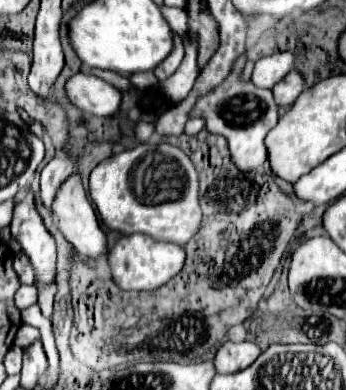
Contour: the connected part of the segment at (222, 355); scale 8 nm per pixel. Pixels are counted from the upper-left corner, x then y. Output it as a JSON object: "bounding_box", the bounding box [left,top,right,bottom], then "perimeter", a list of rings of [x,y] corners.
{"bounding_box":[215,342,261,374],"perimeter":[[[225,342],[215,356],[215,368],[219,374],[235,374],[251,366],[261,352],[255,342]]]}

